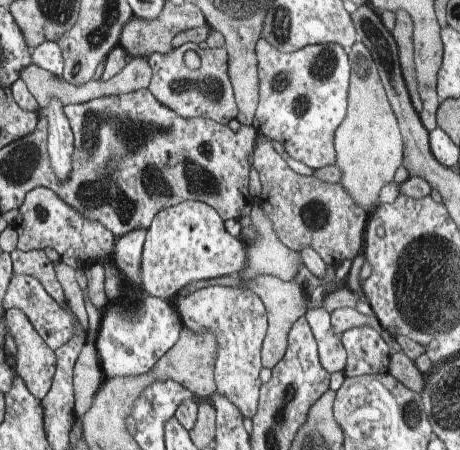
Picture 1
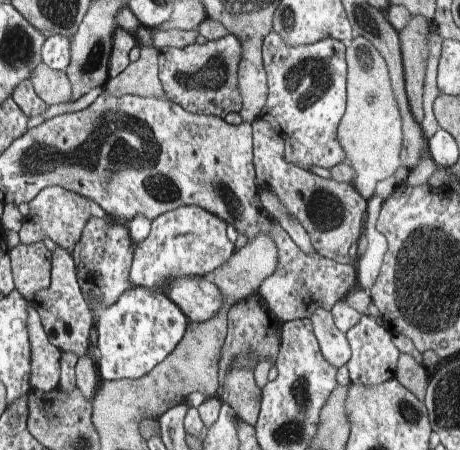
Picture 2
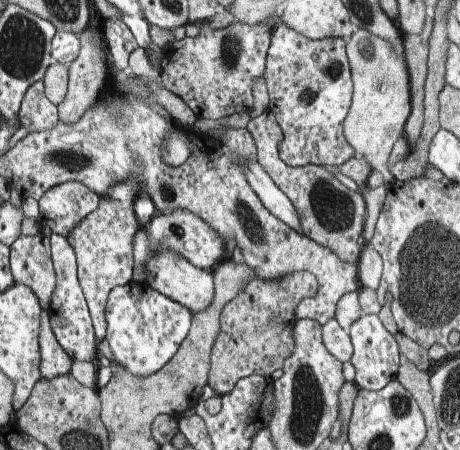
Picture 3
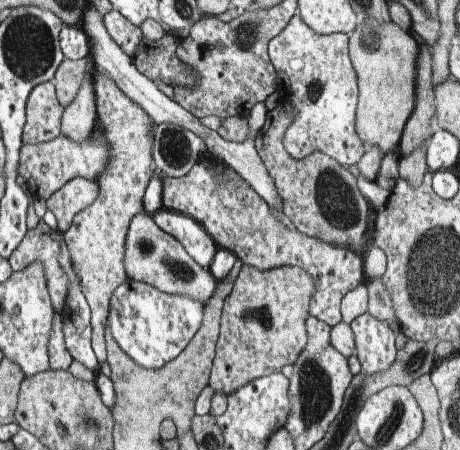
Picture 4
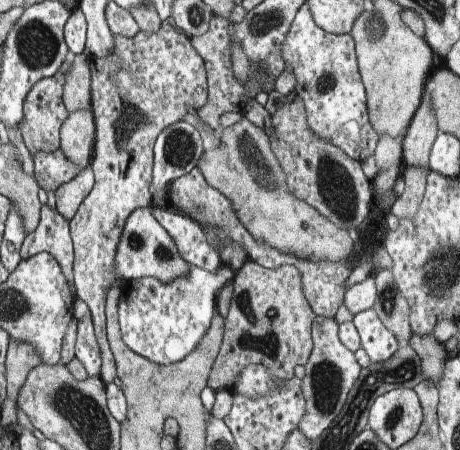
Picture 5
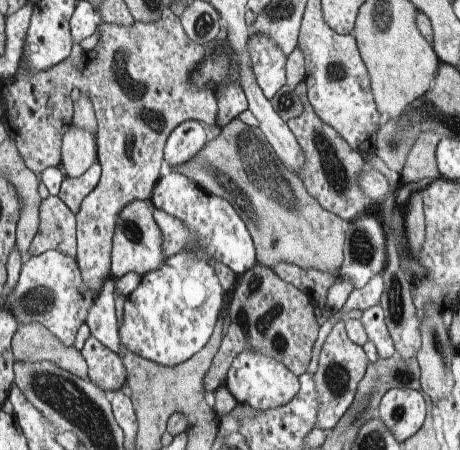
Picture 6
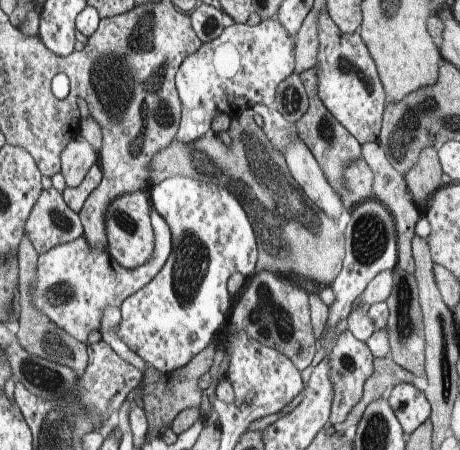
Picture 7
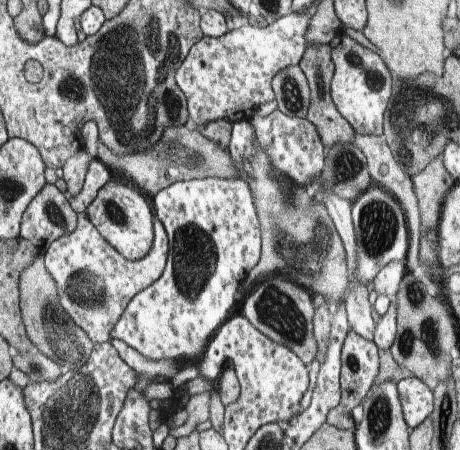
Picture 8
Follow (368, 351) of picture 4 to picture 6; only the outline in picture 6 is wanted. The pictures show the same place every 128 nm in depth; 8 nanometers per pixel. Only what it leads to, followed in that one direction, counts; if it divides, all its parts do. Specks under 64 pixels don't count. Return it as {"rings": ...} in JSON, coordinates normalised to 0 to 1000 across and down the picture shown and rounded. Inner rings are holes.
{"rings":[[[826,676],[798,684],[783,711],[798,738],[800,756],[820,769],[824,796],[848,796],[859,784],[859,769],[837,718],[837,693]]]}

